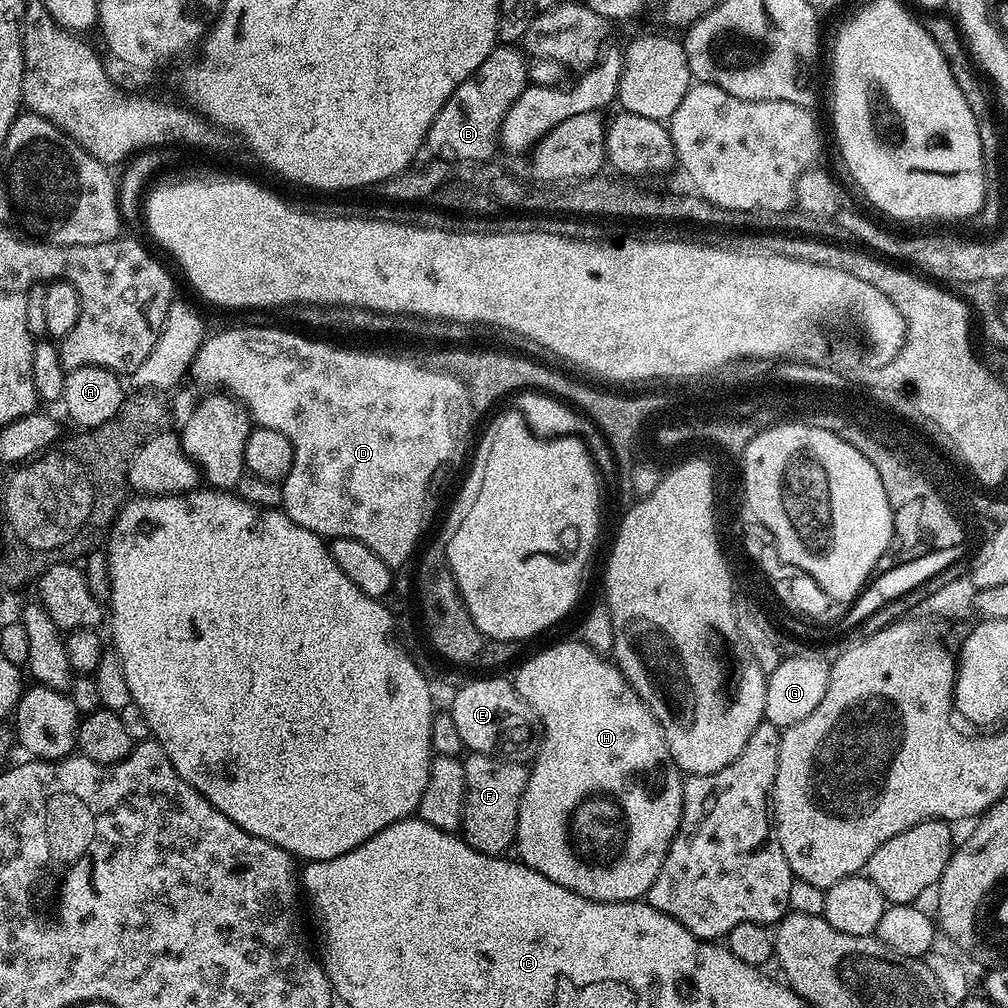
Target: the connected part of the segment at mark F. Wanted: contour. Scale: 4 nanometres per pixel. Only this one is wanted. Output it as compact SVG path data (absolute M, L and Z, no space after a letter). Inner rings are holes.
M473 752L463 757L466 770L466 802L464 803L464 822L462 838L474 850L487 856L504 856L507 848L511 849L516 843L516 823L518 822L518 806L522 802L522 794L526 790L528 773L527 763L511 758L484 756Z

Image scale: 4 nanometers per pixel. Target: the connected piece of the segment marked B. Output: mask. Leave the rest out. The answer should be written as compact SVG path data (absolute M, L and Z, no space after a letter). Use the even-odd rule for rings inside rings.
M497 46L491 54L450 94L446 106L438 110L438 118L428 131L426 141L427 151L432 151L433 157L453 162L479 160L488 162L498 152L500 128L504 125L506 114L514 102L530 87L528 78L529 57L516 46Z

